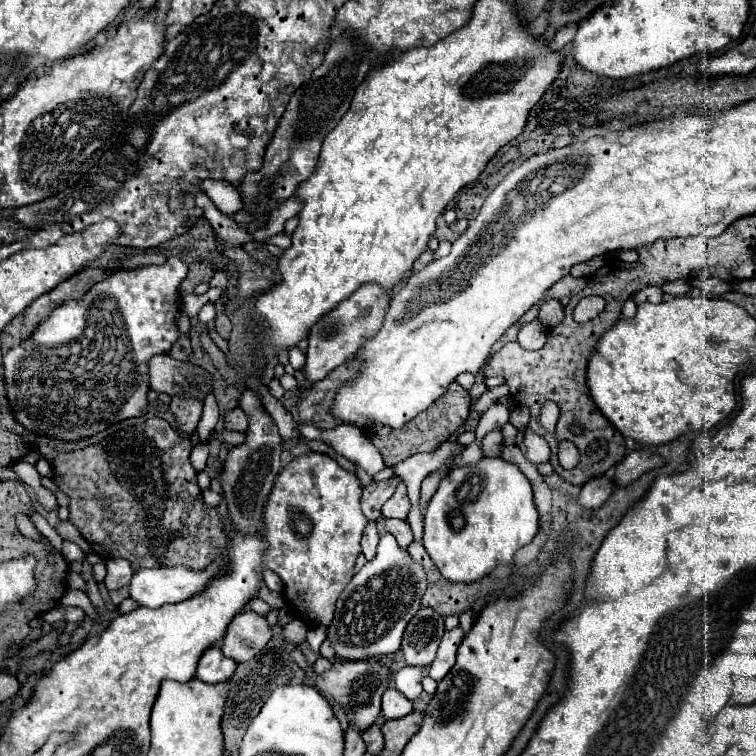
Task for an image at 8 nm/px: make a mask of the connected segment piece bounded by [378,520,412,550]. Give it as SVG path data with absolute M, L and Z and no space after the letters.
M384 520L382 524L378 524L378 532L380 530L386 530L390 534L394 534L394 538L398 540L398 546L402 550L406 550L408 544L412 542L412 530L410 530L406 520Z

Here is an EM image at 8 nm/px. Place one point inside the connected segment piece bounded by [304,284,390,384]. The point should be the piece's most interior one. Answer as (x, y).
(338, 335)

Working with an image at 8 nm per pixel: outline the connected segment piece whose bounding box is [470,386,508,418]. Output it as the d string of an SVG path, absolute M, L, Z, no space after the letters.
M496 386L496 388L492 388L492 390L486 390L486 392L480 396L480 400L472 406L470 418L480 416L482 412L486 412L486 408L490 408L490 406L492 406L494 402L498 402L498 398L502 398L502 396L508 396L508 388L506 388L506 386Z

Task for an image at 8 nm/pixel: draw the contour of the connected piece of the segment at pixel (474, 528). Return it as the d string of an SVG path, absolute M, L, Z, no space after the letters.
M482 458L476 466L454 468L438 486L424 512L424 548L446 580L478 582L498 566L512 566L518 548L530 544L538 532L538 510L532 500L532 486L518 466L502 458Z

